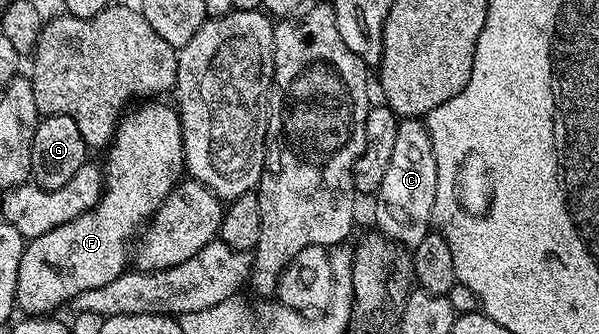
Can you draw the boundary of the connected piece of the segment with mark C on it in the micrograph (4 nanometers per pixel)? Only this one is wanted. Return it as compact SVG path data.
M405 117L398 122L398 135L394 140L393 153L390 154L389 167L379 190L374 194L375 228L388 240L409 249L416 248L432 226L434 198L437 196L437 162L434 159L433 143L430 142L427 125L418 118Z

